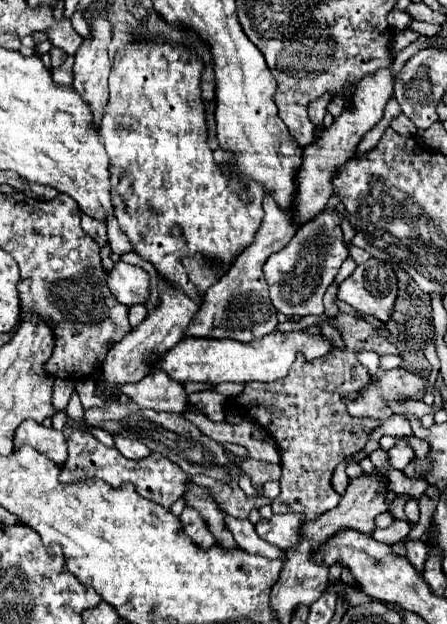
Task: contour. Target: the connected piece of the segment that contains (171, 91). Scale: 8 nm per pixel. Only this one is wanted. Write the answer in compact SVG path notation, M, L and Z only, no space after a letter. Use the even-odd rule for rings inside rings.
M149 41L133 43L125 47L113 61L113 69L109 75L109 101L99 127L99 135L103 135L105 149L109 155L109 173L111 173L111 195L115 203L115 217L119 221L119 229L129 237L133 251L149 261L159 277L171 287L179 287L191 299L201 299L197 287L189 281L187 269L183 267L183 257L191 257L201 253L215 265L229 265L239 257L239 253L253 243L261 221L263 221L263 187L259 183L251 183L253 201L241 203L237 195L227 187L227 173L215 165L211 149L207 147L207 125L205 125L205 107L201 101L201 71L203 61L187 51L171 45L155 45ZM121 175L131 175L133 195L139 197L135 215L125 211L123 197L115 191Z

